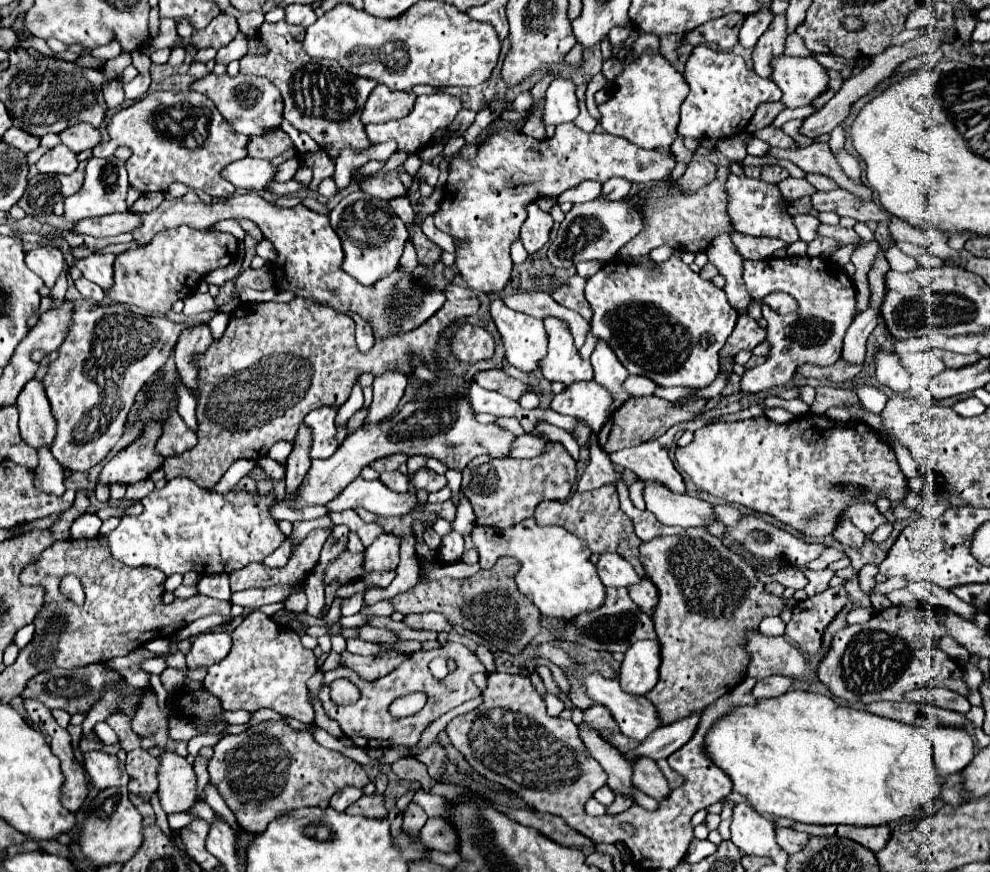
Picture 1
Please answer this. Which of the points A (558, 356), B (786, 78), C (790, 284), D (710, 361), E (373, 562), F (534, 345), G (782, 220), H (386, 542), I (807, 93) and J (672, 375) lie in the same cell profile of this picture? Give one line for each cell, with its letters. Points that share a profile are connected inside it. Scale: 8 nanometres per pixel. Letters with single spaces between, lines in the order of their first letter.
A
B I
C
D J
E H
F
G

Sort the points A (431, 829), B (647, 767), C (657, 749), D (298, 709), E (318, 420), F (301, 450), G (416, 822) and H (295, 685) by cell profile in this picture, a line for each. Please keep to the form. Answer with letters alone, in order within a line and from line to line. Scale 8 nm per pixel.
A
B
C
D H
E
F
G

